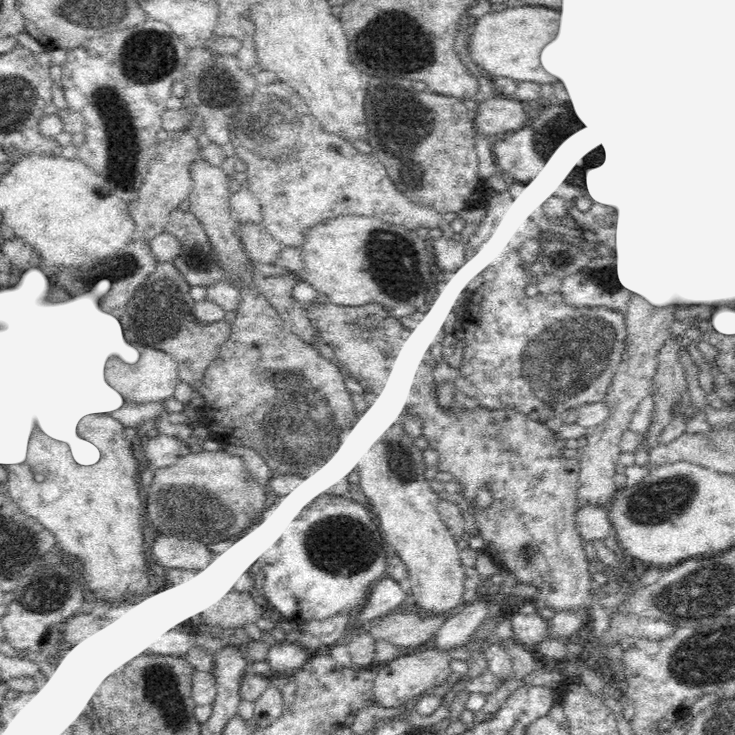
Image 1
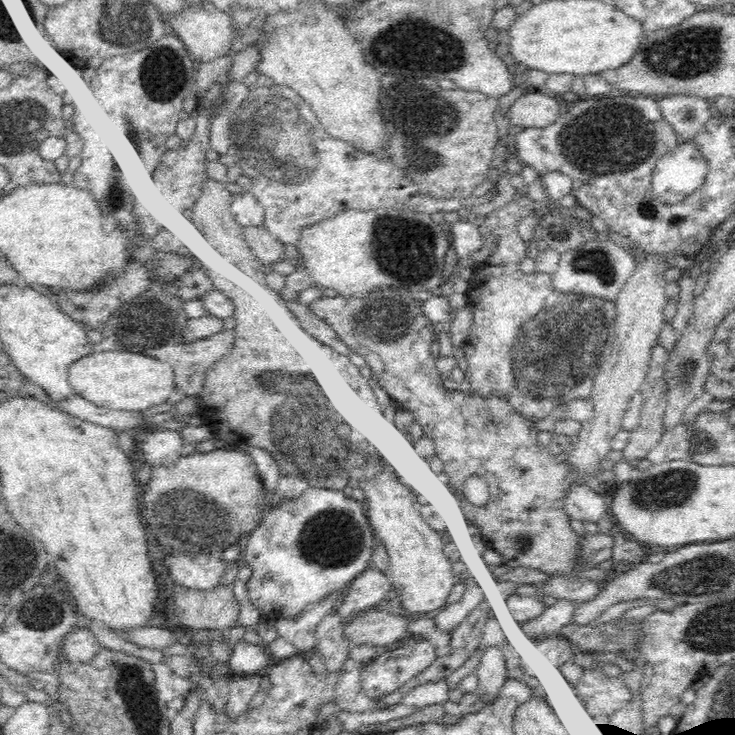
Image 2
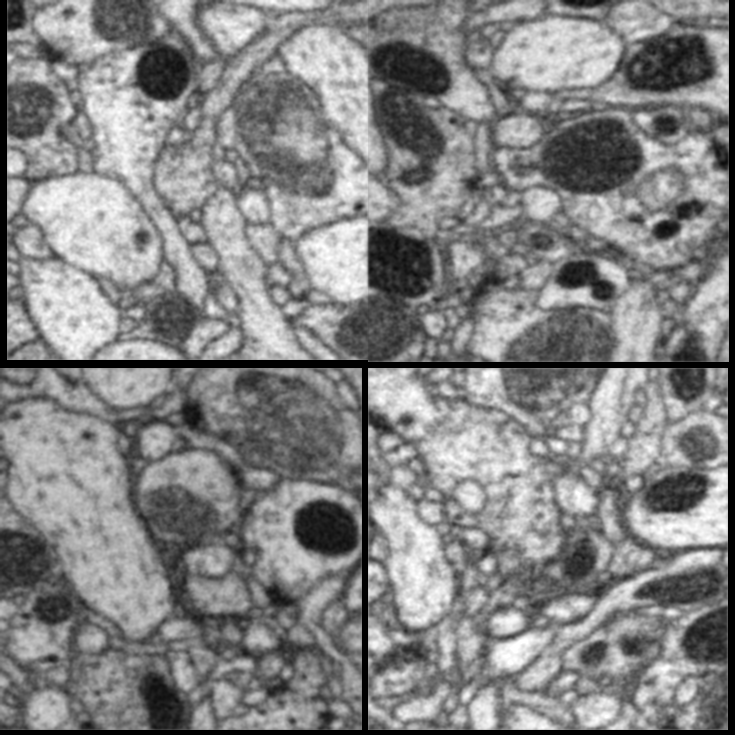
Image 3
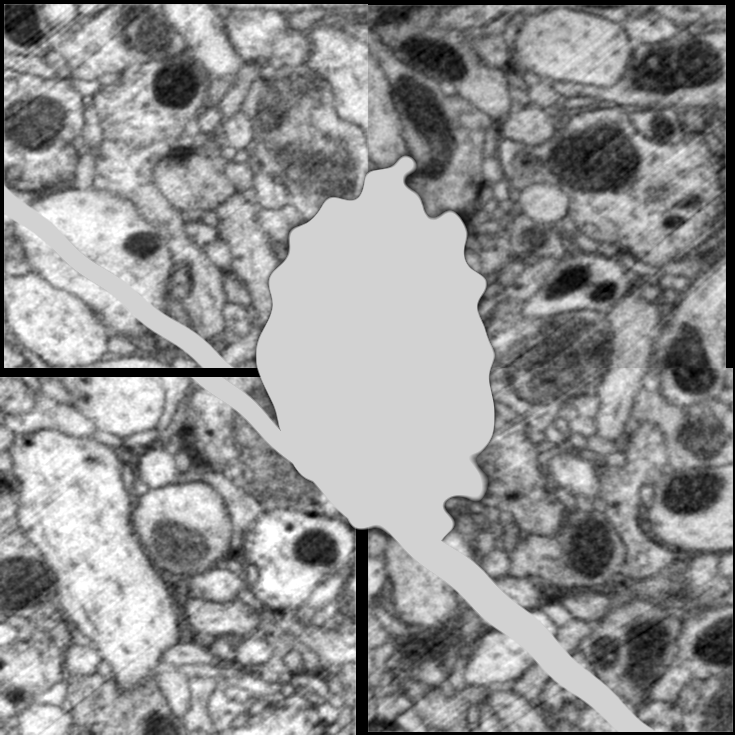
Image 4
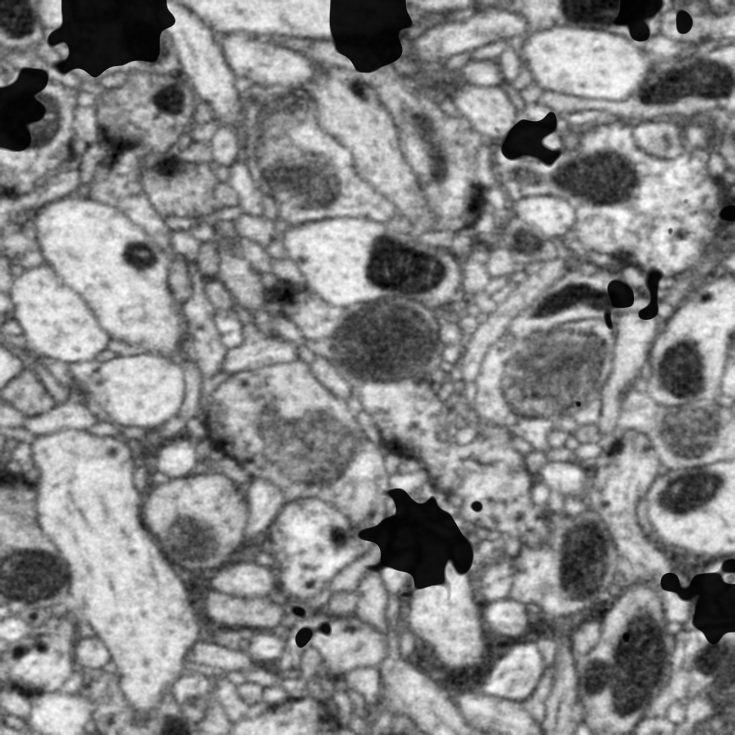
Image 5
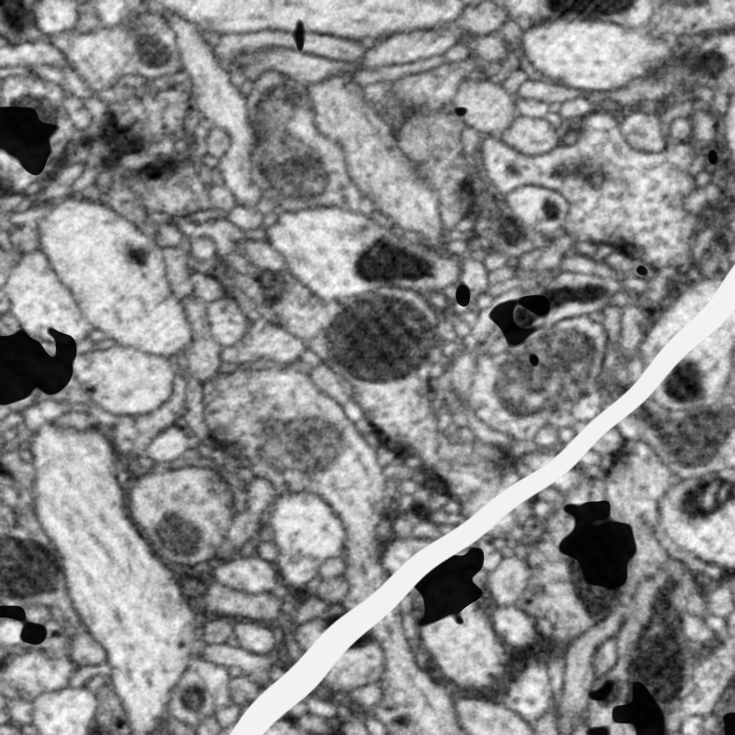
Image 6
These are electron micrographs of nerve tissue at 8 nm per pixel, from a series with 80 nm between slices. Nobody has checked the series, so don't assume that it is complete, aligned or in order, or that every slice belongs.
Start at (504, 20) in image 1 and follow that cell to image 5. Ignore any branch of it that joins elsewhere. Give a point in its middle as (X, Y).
(565, 59)

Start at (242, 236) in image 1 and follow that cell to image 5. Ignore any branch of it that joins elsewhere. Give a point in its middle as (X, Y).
(262, 230)

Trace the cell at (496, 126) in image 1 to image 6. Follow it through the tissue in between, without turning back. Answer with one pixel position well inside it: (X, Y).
(527, 136)

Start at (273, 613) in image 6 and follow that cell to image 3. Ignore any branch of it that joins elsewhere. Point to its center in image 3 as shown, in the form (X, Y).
(211, 595)

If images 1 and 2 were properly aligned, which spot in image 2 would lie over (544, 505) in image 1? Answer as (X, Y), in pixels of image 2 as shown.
(535, 496)

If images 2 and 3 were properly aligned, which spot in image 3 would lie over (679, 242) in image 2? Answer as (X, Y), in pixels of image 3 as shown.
(670, 246)

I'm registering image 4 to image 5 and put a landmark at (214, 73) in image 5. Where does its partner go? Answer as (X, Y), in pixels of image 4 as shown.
(225, 61)

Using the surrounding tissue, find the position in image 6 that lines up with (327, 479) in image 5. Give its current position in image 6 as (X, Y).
(320, 472)

